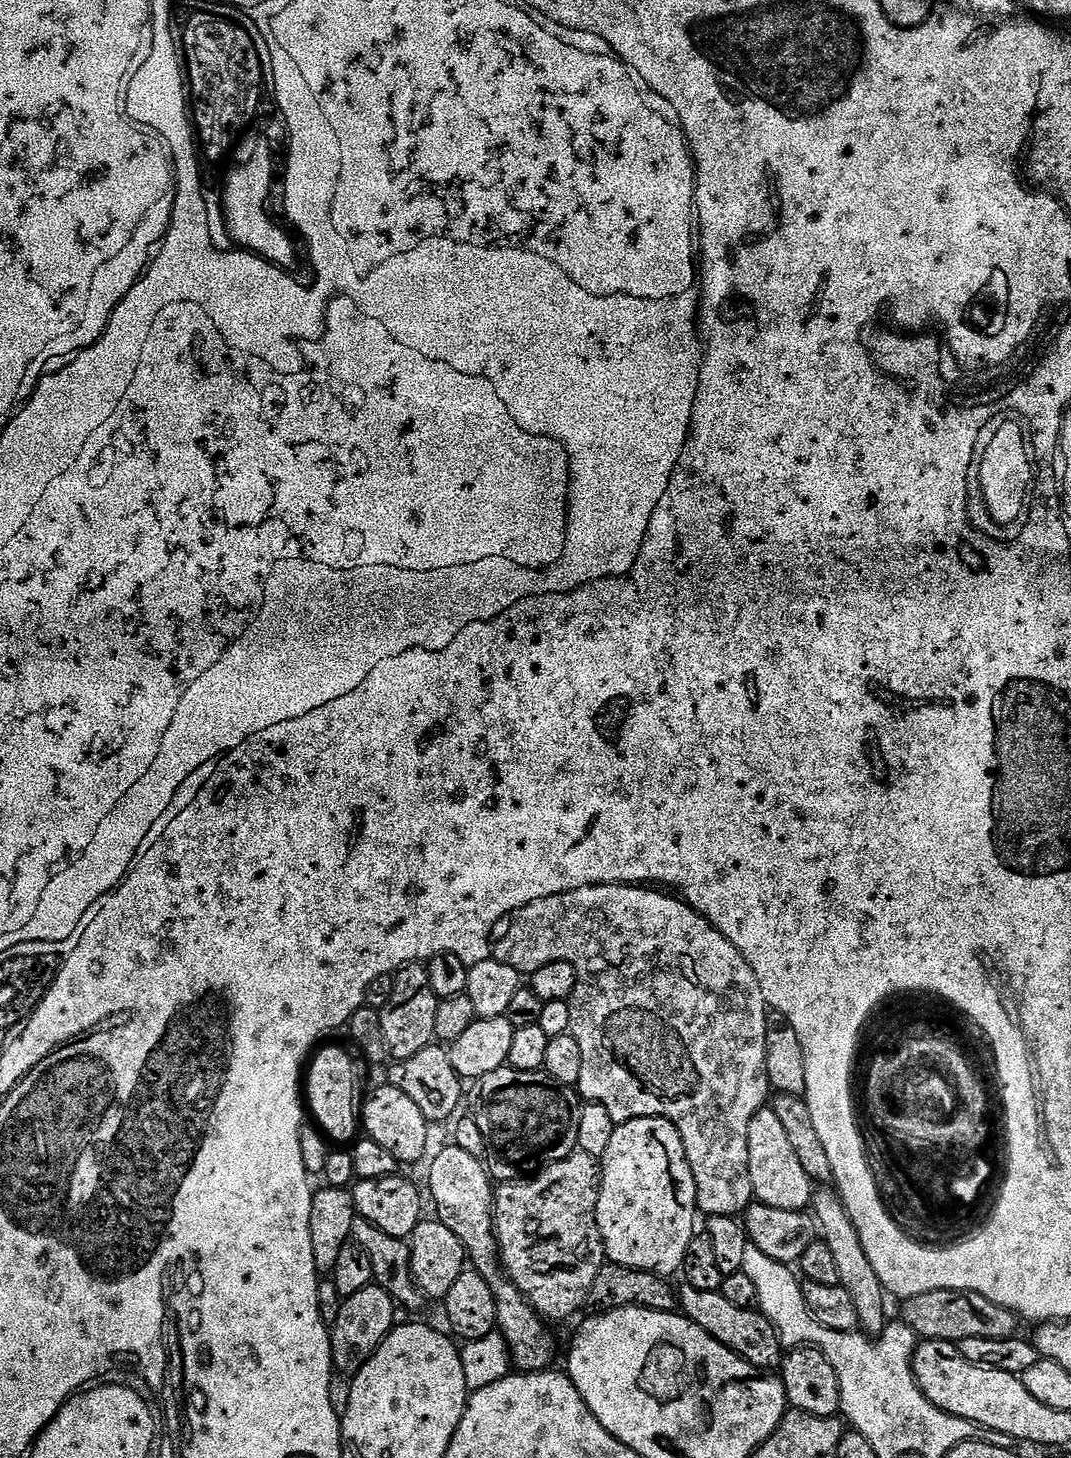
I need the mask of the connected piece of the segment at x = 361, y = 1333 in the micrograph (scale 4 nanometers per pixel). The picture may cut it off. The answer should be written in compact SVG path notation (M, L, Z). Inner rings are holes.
M373 1282L367 1284L358 1294L347 1297L338 1310L338 1318L330 1326L332 1337L332 1366L339 1375L351 1378L370 1362L376 1347L388 1337L393 1329L394 1310L397 1306L392 1295L385 1288Z

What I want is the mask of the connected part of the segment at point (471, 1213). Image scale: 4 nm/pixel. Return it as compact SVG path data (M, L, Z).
M455 1146L444 1148L436 1157L431 1157L432 1165L428 1168L428 1188L432 1191L432 1204L436 1207L435 1215L462 1242L467 1259L471 1267L486 1278L490 1290L494 1290L494 1298L498 1306L496 1315L496 1326L504 1341L508 1344L508 1355L513 1365L517 1364L520 1372L542 1372L553 1367L552 1355L555 1354L556 1348L552 1345L552 1336L548 1333L549 1325L542 1319L540 1313L535 1312L531 1304L524 1295L517 1290L512 1281L502 1271L502 1265L498 1259L500 1247L496 1244L496 1218L494 1215L494 1181L486 1167L485 1161L474 1154L466 1154L466 1150Z

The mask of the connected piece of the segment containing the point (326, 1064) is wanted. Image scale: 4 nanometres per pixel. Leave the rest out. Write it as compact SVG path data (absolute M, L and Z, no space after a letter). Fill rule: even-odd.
M323 1048L311 1057L306 1068L306 1108L311 1119L312 1116L316 1119L313 1120L315 1127L319 1128L329 1141L337 1140L340 1143L337 1145L348 1146L357 1139L362 1128L360 1076L356 1073L351 1051L348 1053L344 1048Z

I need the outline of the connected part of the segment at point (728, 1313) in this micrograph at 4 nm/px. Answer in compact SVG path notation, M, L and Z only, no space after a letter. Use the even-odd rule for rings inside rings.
M687 1286L681 1287L678 1292L678 1308L683 1315L694 1321L699 1328L706 1330L706 1334L710 1334L710 1338L714 1338L718 1342L722 1342L722 1346L731 1348L737 1352L746 1362L750 1362L754 1367L761 1370L776 1370L780 1367L782 1359L782 1345L778 1334L774 1330L774 1326L765 1317L764 1313L751 1308L750 1310L742 1310L742 1306L734 1306L727 1298L722 1298L720 1292L711 1292L710 1290L694 1290Z

